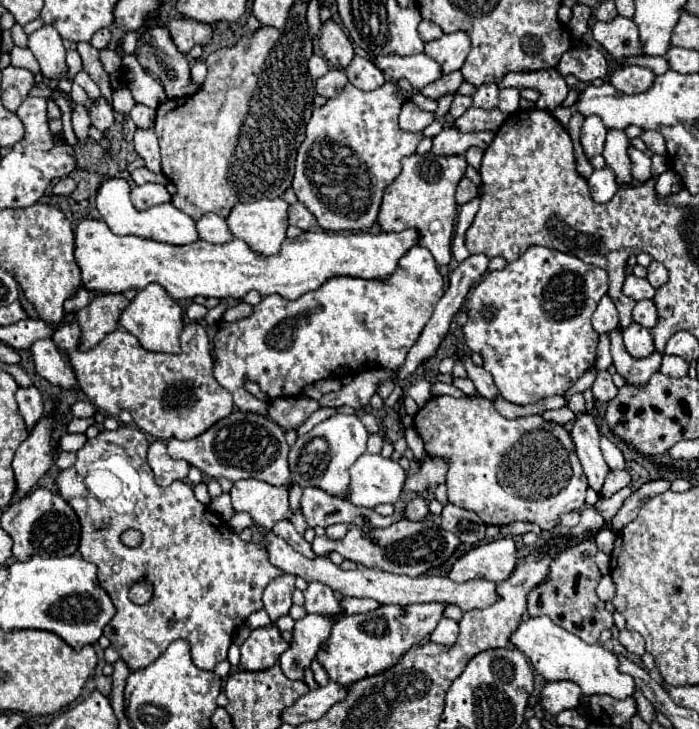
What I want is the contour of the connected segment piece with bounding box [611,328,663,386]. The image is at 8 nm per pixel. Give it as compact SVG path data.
M613 330L611 332L611 354L613 354L613 364L617 368L617 372L627 380L627 384L635 384L635 386L643 386L649 382L649 378L659 372L661 368L661 352L653 352L649 358L645 360L635 360L627 354L623 340L621 340L621 330Z

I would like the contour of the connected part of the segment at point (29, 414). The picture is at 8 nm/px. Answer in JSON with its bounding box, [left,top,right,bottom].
[15,386,43,428]

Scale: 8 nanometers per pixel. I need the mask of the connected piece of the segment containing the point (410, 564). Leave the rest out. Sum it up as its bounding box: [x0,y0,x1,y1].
[311,520,459,576]

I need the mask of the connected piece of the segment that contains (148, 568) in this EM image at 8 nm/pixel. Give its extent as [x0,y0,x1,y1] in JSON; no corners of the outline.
[57,426,283,672]

